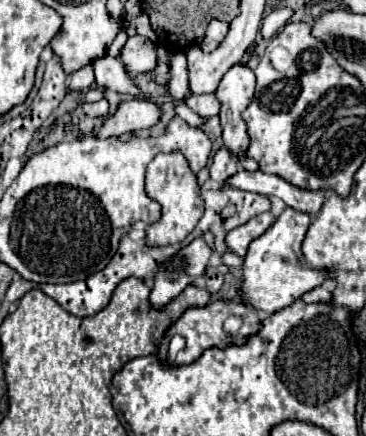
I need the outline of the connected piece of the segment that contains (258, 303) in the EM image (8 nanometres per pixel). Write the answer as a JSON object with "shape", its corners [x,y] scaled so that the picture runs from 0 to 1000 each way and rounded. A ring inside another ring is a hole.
{"shape":[[[781,477],[749,514],[683,560],[678,583],[667,592],[667,647],[661,647],[661,683],[683,693],[699,711],[749,720],[770,706],[787,706],[803,688],[825,683],[836,670],[874,656],[902,624],[858,619],[836,606],[825,587],[825,550],[842,532],[847,495],[836,486],[814,486],[803,477]]]}

